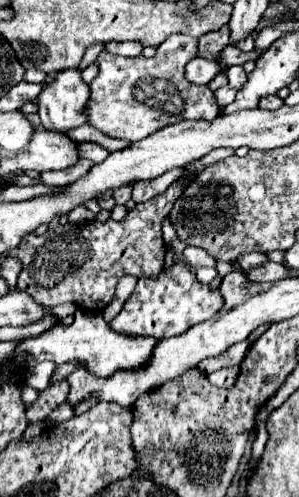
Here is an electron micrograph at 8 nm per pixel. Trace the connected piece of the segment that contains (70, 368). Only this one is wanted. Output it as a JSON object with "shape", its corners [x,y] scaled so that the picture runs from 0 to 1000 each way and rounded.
{"shape":[[[194,732],[174,761],[167,761],[167,773],[187,773],[201,765],[221,765],[227,753],[241,753],[247,744],[268,744],[268,732]]]}

